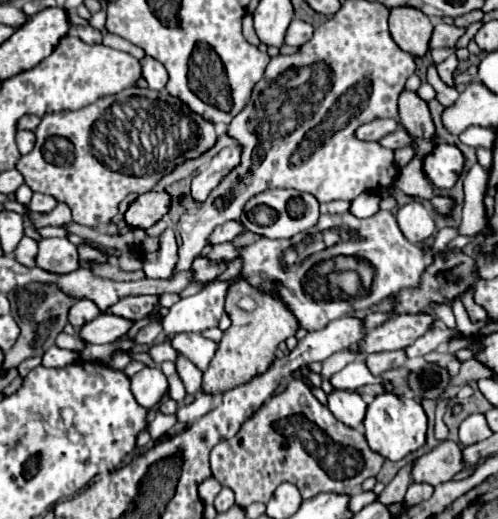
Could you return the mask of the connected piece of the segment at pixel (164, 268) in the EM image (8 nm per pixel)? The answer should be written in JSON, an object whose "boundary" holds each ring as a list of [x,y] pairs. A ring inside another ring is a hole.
{"boundary":[[[168,227],[162,235],[160,235],[160,249],[158,249],[158,257],[154,259],[146,259],[144,261],[144,273],[148,279],[168,279],[172,275],[172,269],[176,265],[176,233],[172,227]]]}

